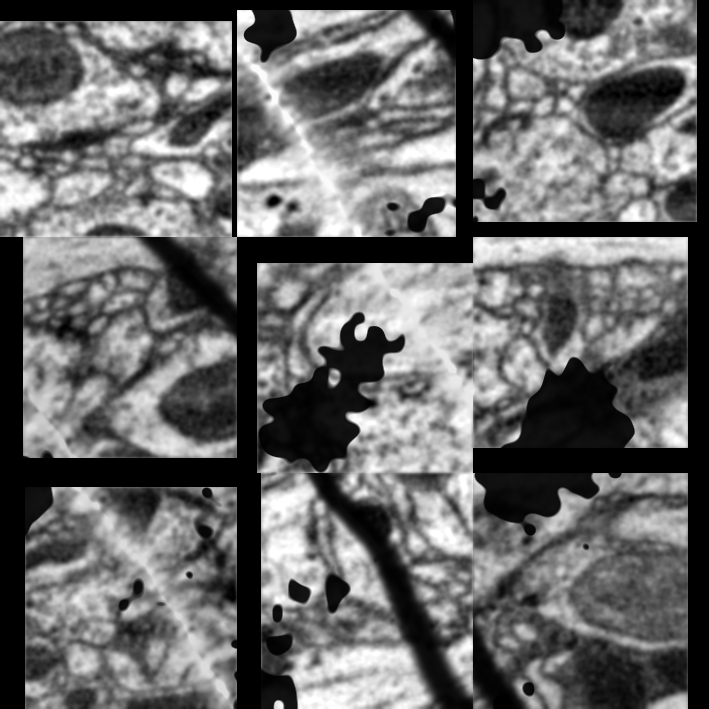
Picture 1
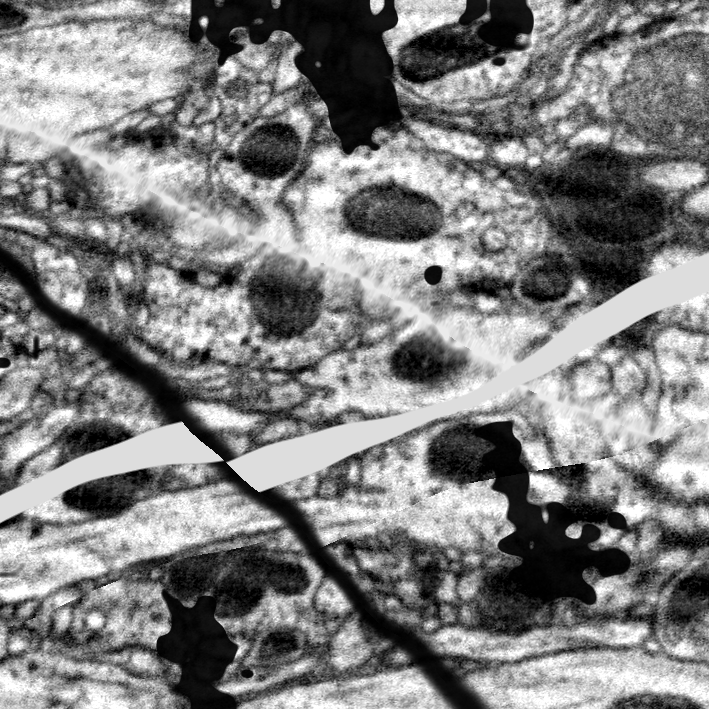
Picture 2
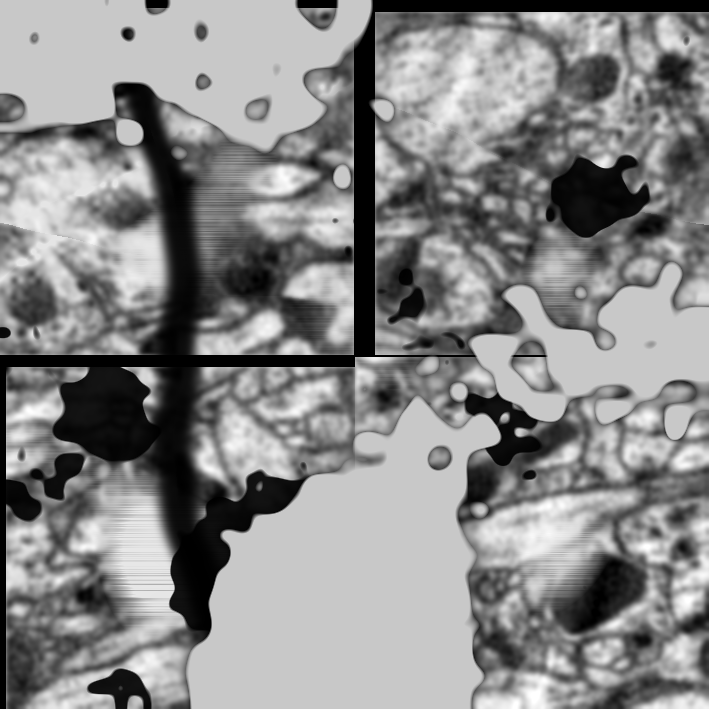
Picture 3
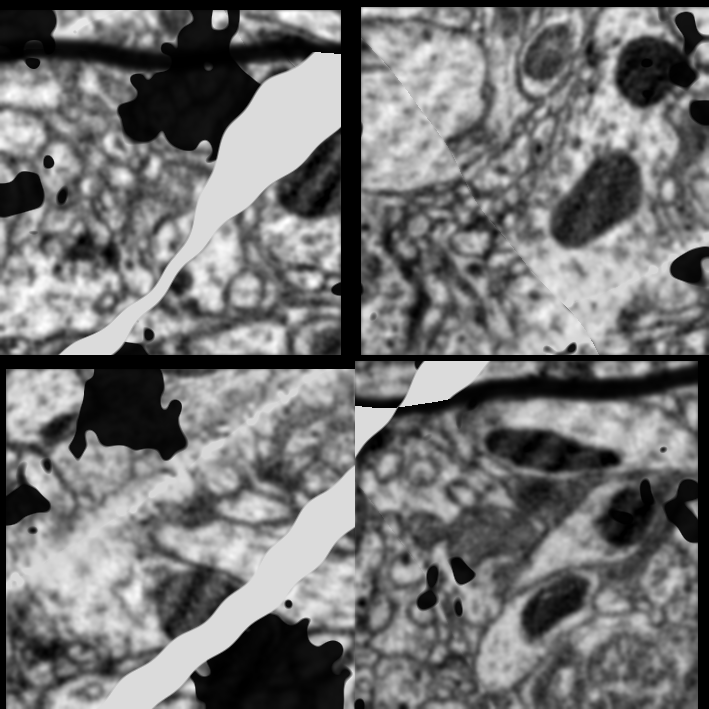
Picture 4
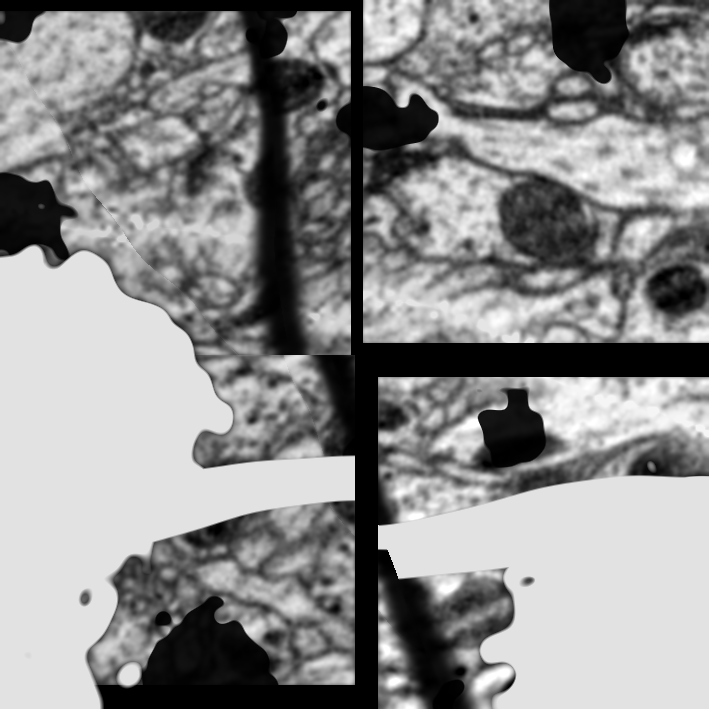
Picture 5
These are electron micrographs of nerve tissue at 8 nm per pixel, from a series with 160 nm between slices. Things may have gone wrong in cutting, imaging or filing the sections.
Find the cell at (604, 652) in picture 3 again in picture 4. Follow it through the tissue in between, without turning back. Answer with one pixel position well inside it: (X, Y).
(248, 289)

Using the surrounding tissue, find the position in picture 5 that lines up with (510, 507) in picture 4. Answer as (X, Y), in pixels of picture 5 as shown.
(497, 582)

